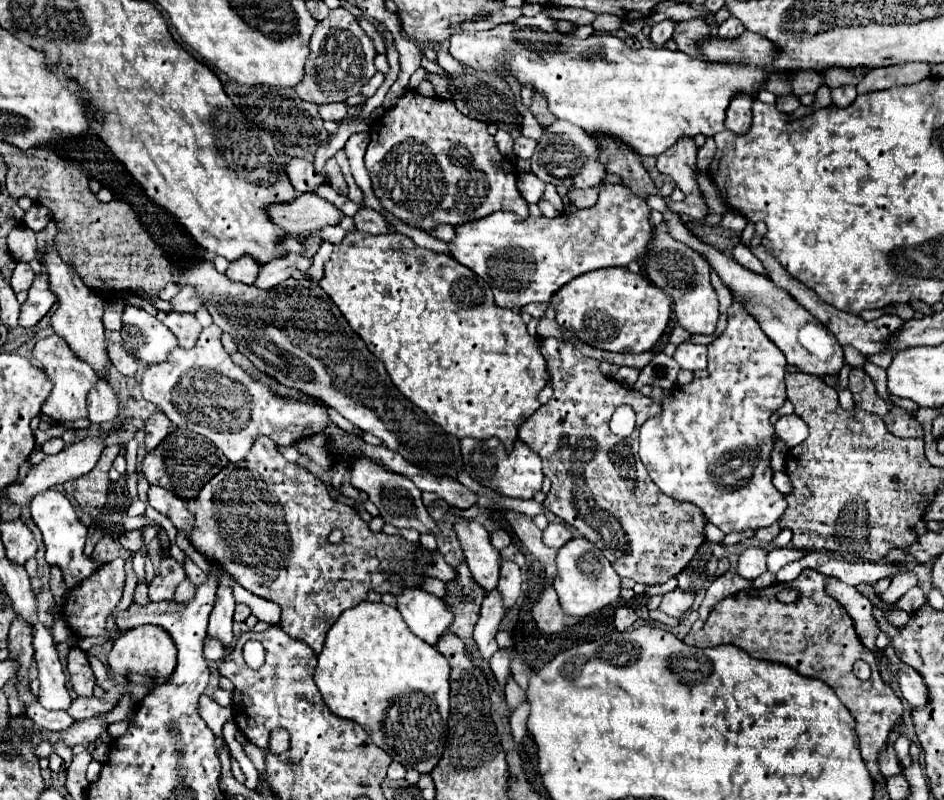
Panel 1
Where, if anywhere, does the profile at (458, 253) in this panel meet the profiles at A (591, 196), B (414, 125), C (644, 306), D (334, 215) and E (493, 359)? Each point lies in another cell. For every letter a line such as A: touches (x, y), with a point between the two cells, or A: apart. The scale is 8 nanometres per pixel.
A: touches (594, 204)
B: touches (491, 214)
C: touches (585, 273)
D: apart
E: touches (483, 280)

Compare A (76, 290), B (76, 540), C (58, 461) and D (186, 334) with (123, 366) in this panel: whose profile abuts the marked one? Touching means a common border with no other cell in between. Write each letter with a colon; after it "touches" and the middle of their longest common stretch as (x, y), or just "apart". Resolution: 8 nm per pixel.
A: touches (107, 353)
B: apart
C: apart
D: apart

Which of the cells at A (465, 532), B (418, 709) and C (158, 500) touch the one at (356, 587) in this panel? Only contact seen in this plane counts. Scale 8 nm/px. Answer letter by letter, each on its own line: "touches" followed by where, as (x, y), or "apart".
A: apart
B: touches (335, 622)
C: touches (192, 520)

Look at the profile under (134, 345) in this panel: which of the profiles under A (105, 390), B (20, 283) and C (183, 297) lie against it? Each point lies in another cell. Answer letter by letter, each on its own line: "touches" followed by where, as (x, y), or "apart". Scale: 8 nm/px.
A: apart
B: apart
C: apart

